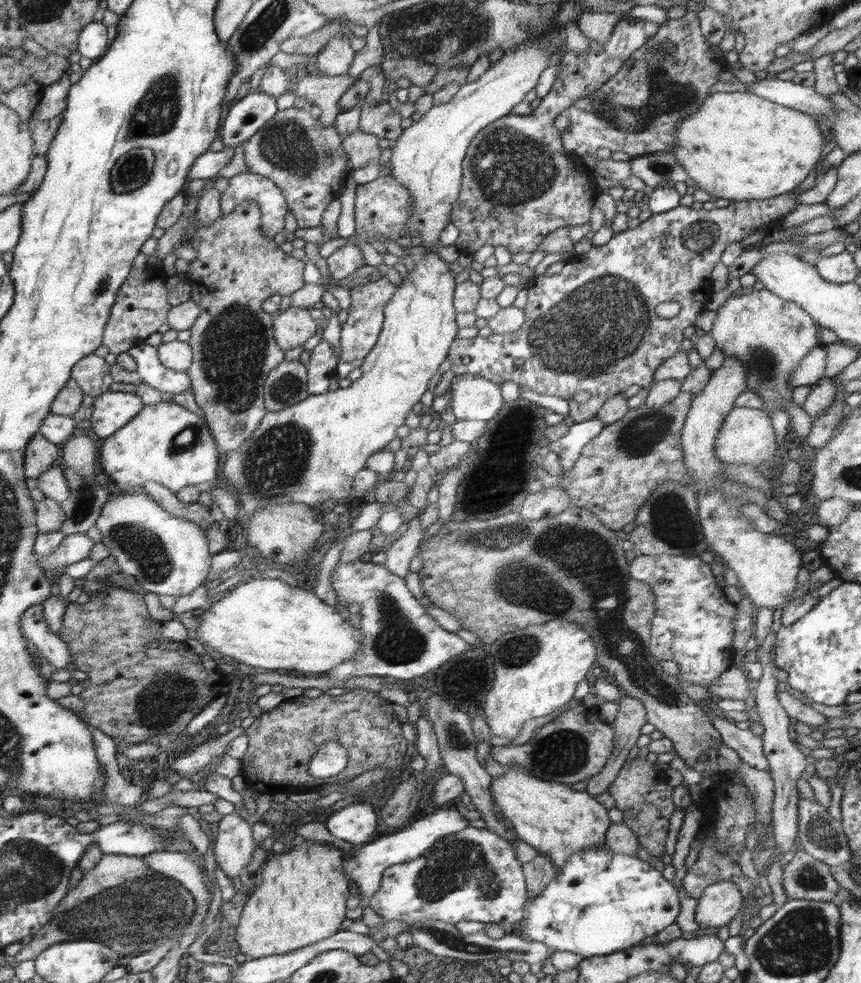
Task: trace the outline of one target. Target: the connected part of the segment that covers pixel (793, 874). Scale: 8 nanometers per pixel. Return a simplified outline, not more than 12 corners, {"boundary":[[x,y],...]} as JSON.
{"boundary":[[799,848],[784,866],[789,900],[830,902],[840,888],[829,865]]}

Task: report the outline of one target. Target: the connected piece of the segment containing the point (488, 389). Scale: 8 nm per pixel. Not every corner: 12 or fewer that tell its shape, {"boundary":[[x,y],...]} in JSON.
{"boundary":[[456,375],[449,407],[456,420],[492,420],[505,404],[498,383]]}

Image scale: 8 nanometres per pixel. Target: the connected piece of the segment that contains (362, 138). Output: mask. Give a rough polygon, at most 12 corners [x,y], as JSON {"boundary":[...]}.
{"boundary":[[359,129],[342,140],[353,170],[380,160],[383,140]]}

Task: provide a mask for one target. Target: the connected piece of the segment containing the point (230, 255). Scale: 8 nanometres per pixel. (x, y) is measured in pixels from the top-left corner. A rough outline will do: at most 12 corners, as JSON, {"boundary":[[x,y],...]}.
{"boundary":[[246,200],[182,244],[187,373],[217,449],[268,412],[285,351],[262,302],[305,286],[306,260],[262,235]]}

